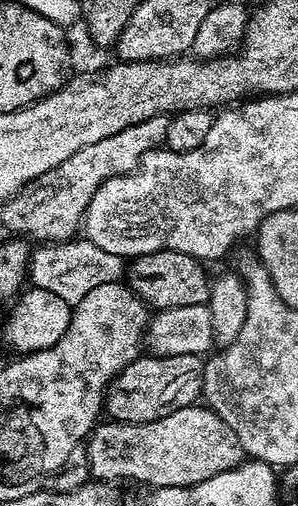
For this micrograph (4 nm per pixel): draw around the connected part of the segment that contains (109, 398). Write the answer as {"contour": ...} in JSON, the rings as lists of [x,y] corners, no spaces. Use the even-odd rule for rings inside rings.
{"contour":[[[145,354],[112,378],[104,392],[103,410],[109,420],[117,423],[145,423],[166,417],[183,407],[191,407],[204,390],[205,366],[205,360],[199,355]]]}

